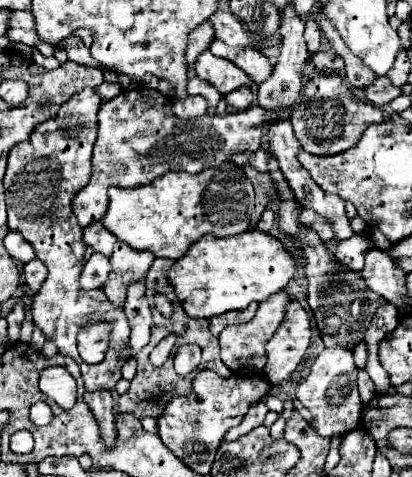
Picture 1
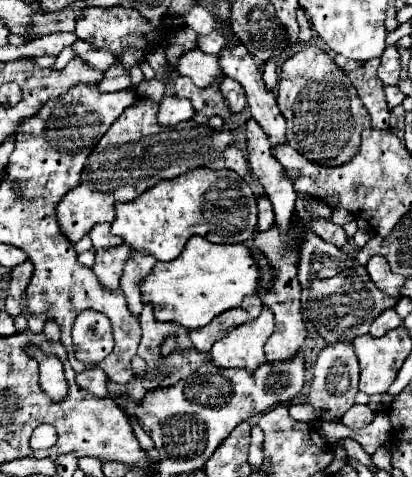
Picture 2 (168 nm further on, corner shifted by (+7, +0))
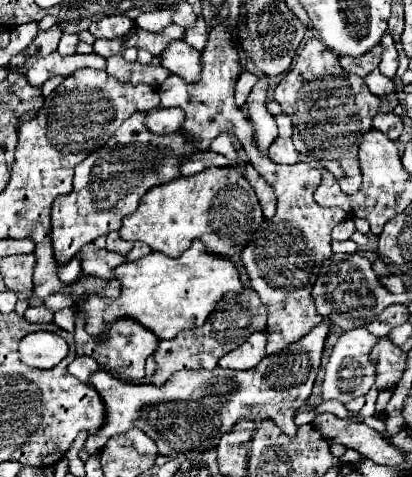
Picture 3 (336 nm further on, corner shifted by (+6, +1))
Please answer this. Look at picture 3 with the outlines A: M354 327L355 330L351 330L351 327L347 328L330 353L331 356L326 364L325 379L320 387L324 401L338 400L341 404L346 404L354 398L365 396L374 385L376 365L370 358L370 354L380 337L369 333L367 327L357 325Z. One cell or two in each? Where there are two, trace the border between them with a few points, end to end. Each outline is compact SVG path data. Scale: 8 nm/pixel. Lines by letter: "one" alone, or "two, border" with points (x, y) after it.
A: one

